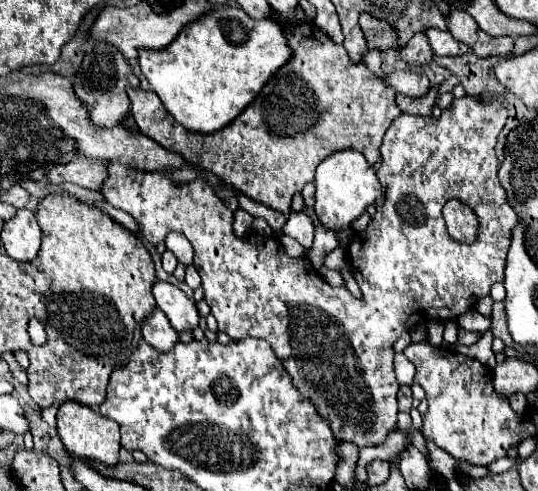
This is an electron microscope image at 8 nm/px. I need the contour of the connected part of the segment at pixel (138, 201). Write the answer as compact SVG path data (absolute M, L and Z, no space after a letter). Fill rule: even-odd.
M463 96L463 98L455 98L451 102L449 108L443 110L441 118L433 118L433 116L411 116L411 114L401 114L399 118L395 118L395 122L389 126L389 130L385 132L383 144L381 144L381 166L377 170L377 178L383 184L383 196L379 200L375 200L375 214L369 220L367 228L363 232L355 232L351 242L349 242L347 252L349 256L349 264L353 270L353 276L362 292L361 298L353 298L353 294L347 288L333 288L327 282L323 282L323 278L317 274L317 270L313 268L309 258L291 258L285 254L281 242L277 242L275 236L261 236L261 234L251 234L245 238L235 238L231 228L233 228L233 214L231 210L227 210L227 206L223 202L219 202L219 198L215 198L213 190L209 186L203 186L203 182L189 182L187 186L175 186L173 182L167 182L167 178L159 178L159 174L147 174L147 172L139 172L139 170L131 170L119 162L111 162L109 166L109 176L101 188L101 194L105 196L105 200L115 206L125 210L127 214L131 214L141 226L143 226L143 238L151 244L159 244L165 240L167 232L183 232L187 236L187 240L191 242L193 250L195 250L195 268L199 270L199 276L203 280L203 290L205 290L205 300L211 306L211 314L217 318L219 322L219 330L229 334L233 340L243 340L243 338L263 338L271 344L273 352L277 354L277 358L285 364L287 372L293 378L293 384L299 388L301 394L307 394L307 398L311 398L311 402L315 402L319 414L323 414L329 422L331 422L331 430L333 434L347 442L355 442L359 448L365 446L377 446L381 444L387 434L391 432L391 428L395 428L397 424L397 378L393 372L393 344L395 340L401 336L403 330L409 330L411 326L415 326L417 322L421 322L425 316L431 320L449 320L449 318L457 318L459 314L465 314L469 310L475 308L477 298L487 296L491 286L495 282L503 282L503 270L505 270L505 254L507 254L507 246L509 246L509 238L511 238L511 226L515 226L515 222L519 220L515 210L509 206L507 196L503 186L499 184L497 178L497 168L499 168L499 160L495 156L495 142L497 142L497 134L501 132L501 128L505 126L509 112L507 112L507 100L505 96L495 96L489 100L483 100L481 96ZM457 198L457 200L465 200L467 206L475 212L477 220L479 220L479 232L477 232L477 240L471 244L459 244L455 242L445 228L445 220L441 214L441 208L447 200Z

